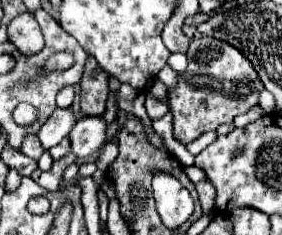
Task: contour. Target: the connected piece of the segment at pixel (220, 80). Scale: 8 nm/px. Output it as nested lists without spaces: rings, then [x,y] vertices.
[[[197,37],[189,45],[187,51],[189,67],[181,73],[179,85],[169,89],[169,109],[173,113],[173,131],[181,143],[197,139],[205,131],[215,131],[223,123],[231,123],[231,119],[239,113],[249,111],[259,101],[259,93],[263,89],[257,71],[247,61],[247,57],[219,41],[215,37]]]

